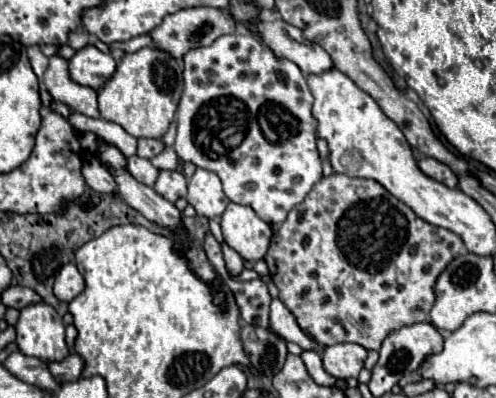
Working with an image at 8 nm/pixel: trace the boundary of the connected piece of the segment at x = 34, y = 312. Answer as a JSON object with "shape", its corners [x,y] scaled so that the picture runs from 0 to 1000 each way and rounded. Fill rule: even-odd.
{"shape":[[[91,759],[58,764],[42,779],[34,829],[34,869],[46,889],[87,910],[127,905],[139,879],[131,864],[131,819],[107,769]]]}

